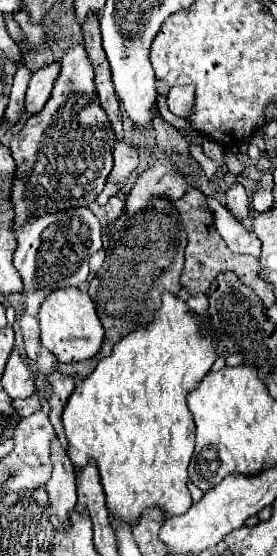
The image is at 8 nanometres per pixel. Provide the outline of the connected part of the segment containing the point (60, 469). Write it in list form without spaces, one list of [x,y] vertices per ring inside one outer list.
[[[53,438],[51,442],[51,464],[53,464],[53,472],[51,472],[51,478],[47,480],[47,494],[49,494],[53,512],[59,516],[63,526],[67,526],[69,512],[77,504],[75,468],[57,438]]]

